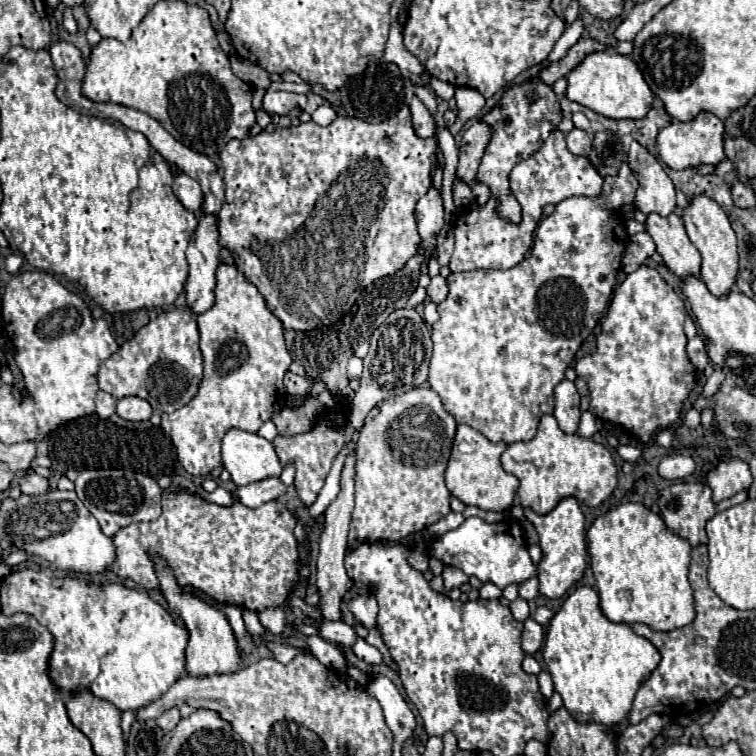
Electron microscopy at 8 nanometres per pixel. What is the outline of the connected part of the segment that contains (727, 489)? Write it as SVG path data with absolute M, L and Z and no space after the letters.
M721 460L717 468L707 474L707 484L713 490L713 502L719 504L735 496L741 490L747 490L753 482L749 466L743 460Z

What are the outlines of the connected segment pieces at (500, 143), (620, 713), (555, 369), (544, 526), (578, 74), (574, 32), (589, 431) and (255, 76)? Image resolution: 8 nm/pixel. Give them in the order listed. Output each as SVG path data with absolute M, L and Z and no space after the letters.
M529 78L529 80L521 82L519 86L509 88L503 94L503 98L499 100L499 104L493 108L493 112L487 114L485 120L493 126L493 136L491 136L485 156L481 160L481 166L477 172L477 182L487 184L489 190L495 196L499 196L501 216L517 222L517 220L521 220L521 208L519 208L517 200L513 200L513 196L509 196L509 172L517 162L527 160L533 152L537 152L537 148L541 148L541 144L547 140L549 132L555 130L555 126L561 122L561 108L559 108L557 96L553 94L551 86L541 84L541 80L537 80L537 78Z
M577 586L551 618L543 658L569 714L577 722L593 720L605 726L617 726L627 718L639 686L661 660L657 648L637 636L631 626L605 618L599 608L599 594L589 586Z
M623 164L621 172L615 178L611 178L611 176L605 178L605 182L603 182L603 196L601 198L579 198L579 196L573 196L573 198L563 200L561 204L557 204L555 212L551 216L543 218L543 222L539 224L539 228L535 232L535 242L533 242L531 254L523 262L519 262L517 266L513 266L509 270L471 270L471 272L459 272L459 274L449 274L447 276L449 294L447 294L445 302L439 304L439 316L441 318L433 324L433 332L431 332L433 356L431 356L431 364L429 364L427 382L441 396L443 408L457 420L457 424L467 424L467 426L475 428L477 432L481 432L483 436L487 436L487 440L493 442L493 444L497 444L497 442L513 444L513 442L527 442L527 440L531 440L535 436L535 432L537 432L541 416L553 414L553 406L555 406L553 388L561 380L565 380L567 366L575 358L581 342L591 334L591 330L599 322L601 314L607 310L609 298L613 294L615 276L617 276L617 270L621 266L621 256L623 256L625 244L627 244L625 226L623 226L623 222L619 220L619 216L613 210L631 204L633 198L635 198L635 190L637 190L637 180L635 180L631 168L627 164Z
M563 498L549 514L535 514L525 508L525 518L535 526L539 534L539 546L543 550L543 558L537 566L539 592L547 598L561 598L577 580L581 580L585 564L587 564L587 542L585 542L585 516L577 498Z
M613 50L587 54L569 74L567 74L567 98L583 104L597 114L609 118L641 118L651 108L655 100L651 88L645 84L641 70L629 56L621 56Z
M579 16L571 26L567 26L567 30L563 32L563 36L557 40L557 44L555 44L555 48L553 48L553 52L549 54L549 58L547 58L545 64L551 64L553 60L559 60L561 56L565 56L565 52L581 38L583 30L585 30L585 24L583 24L583 20L581 20L581 16Z
M583 412L581 414L581 422L579 422L579 434L585 438L591 438L597 430L601 428L601 420L597 416L593 416L591 412Z
M231 54L231 68L233 68L233 74L237 78L241 78L245 84L249 84L251 88L267 90L271 86L271 78L265 68L261 68L249 60L241 60L237 54Z

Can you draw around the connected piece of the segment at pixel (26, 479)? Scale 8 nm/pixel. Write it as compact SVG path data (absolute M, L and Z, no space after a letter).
M25 474L19 478L19 486L23 494L43 494L49 492L49 480L39 474Z

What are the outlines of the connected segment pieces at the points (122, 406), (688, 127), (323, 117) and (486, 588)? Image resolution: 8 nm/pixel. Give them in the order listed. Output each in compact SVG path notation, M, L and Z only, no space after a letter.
M127 396L127 398L121 398L117 402L117 414L125 420L149 420L151 418L151 404L143 398L137 398L137 396Z
M701 112L691 122L673 120L667 128L661 128L657 136L657 150L659 150L661 160L673 170L697 168L701 164L715 166L727 158L723 152L723 122L717 116L713 116L711 112Z
M325 102L325 104L321 104L313 114L311 114L311 120L313 122L317 122L319 126L329 126L333 120L335 120L335 110Z
M486 582L481 586L479 590L479 596L481 599L500 599L502 597L502 590L497 588L493 583Z

